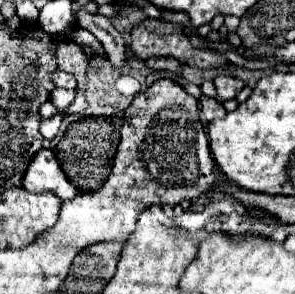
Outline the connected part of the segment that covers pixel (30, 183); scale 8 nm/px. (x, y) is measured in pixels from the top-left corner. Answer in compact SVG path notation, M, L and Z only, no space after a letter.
M42 148L40 152L36 152L32 164L28 164L28 172L24 172L22 186L28 192L52 190L60 200L68 200L78 192L78 188L72 186L60 170L56 154L50 148Z

